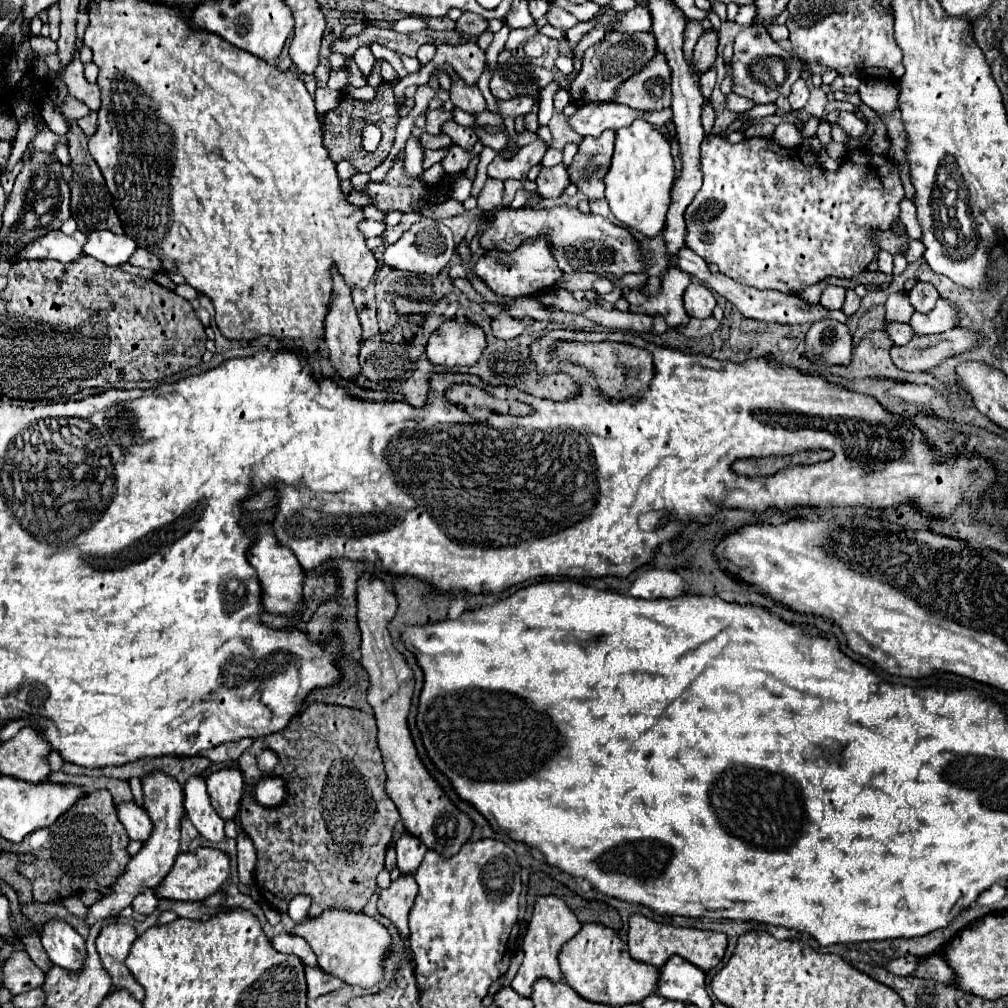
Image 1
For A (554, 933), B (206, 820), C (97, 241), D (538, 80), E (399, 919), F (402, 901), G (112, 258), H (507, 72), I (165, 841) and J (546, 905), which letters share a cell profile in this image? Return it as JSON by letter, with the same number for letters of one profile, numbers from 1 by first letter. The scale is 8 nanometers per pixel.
{"A":1,"B":2,"C":3,"D":4,"E":5,"F":5,"G":3,"H":4,"I":6,"J":1}

